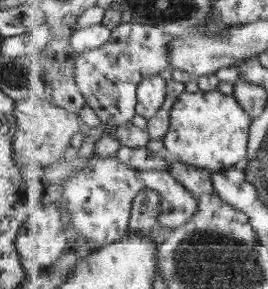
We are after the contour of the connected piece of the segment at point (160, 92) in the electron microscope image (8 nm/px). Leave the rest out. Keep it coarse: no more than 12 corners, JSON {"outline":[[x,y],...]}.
{"outline":[[158,75],[138,87],[136,112],[154,119],[166,102],[168,85]]}

